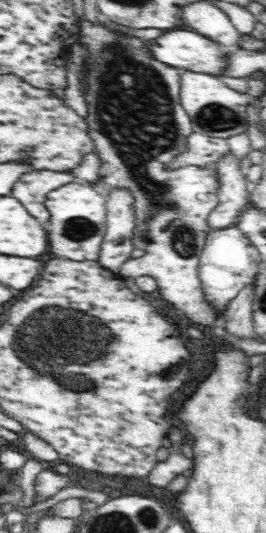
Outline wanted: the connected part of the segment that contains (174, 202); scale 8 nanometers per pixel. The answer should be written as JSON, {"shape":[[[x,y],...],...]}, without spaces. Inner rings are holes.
{"shape":[[[84,16],[80,17],[79,21],[77,21],[77,27],[75,27],[77,31],[77,37],[79,37],[79,43],[82,43],[87,46],[89,51],[88,57],[83,59],[83,71],[81,71],[81,81],[84,81],[84,90],[83,96],[85,97],[85,102],[87,102],[87,110],[89,110],[89,115],[87,115],[87,128],[89,128],[89,136],[92,138],[94,144],[94,152],[101,156],[101,167],[99,169],[99,181],[103,185],[103,189],[108,191],[107,189],[111,188],[125,188],[125,190],[129,190],[131,194],[133,194],[134,201],[134,211],[136,212],[135,216],[135,229],[133,229],[133,245],[137,249],[143,249],[144,255],[135,259],[135,261],[128,261],[124,264],[120,265],[119,273],[123,276],[149,276],[152,277],[157,282],[157,292],[155,293],[155,297],[163,297],[165,301],[169,301],[169,303],[173,303],[177,309],[181,309],[189,319],[193,319],[193,321],[197,321],[199,325],[202,327],[210,327],[212,326],[217,318],[221,319],[224,313],[215,313],[214,309],[210,306],[208,301],[204,301],[204,293],[202,290],[200,279],[198,278],[198,265],[199,265],[199,256],[203,246],[206,242],[206,237],[208,233],[212,230],[210,225],[208,224],[208,216],[215,210],[215,207],[218,205],[218,197],[217,192],[219,189],[219,180],[216,178],[216,170],[215,167],[195,167],[193,165],[182,166],[177,169],[177,171],[163,171],[163,165],[165,163],[169,163],[175,155],[179,155],[179,153],[183,153],[185,151],[185,147],[187,147],[187,137],[191,135],[193,132],[192,121],[189,115],[181,109],[181,103],[179,99],[180,93],[180,77],[181,71],[171,67],[169,65],[165,65],[156,59],[153,59],[150,56],[148,50],[148,41],[141,40],[137,37],[127,36],[125,34],[121,34],[120,32],[108,30],[106,26],[103,25],[103,22],[99,24],[93,24],[84,19]]]}

